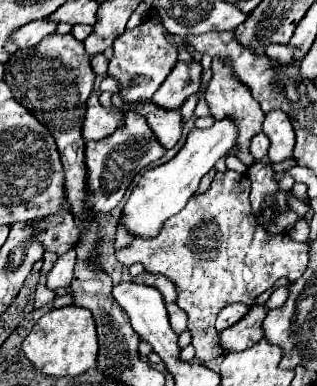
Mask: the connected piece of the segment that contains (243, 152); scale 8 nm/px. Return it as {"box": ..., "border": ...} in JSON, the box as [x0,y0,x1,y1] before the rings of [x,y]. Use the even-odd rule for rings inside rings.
{"box":[205,59,265,167],"border":[[[213,59],[211,69],[213,69],[213,79],[211,79],[209,87],[207,87],[205,101],[209,103],[213,119],[231,119],[235,123],[235,127],[239,129],[237,157],[241,159],[241,163],[245,163],[247,167],[251,167],[255,163],[255,159],[249,153],[249,141],[261,131],[261,123],[263,123],[265,113],[259,109],[259,103],[251,97],[251,93],[247,93],[247,87],[239,85],[239,81],[235,81],[235,75],[231,73],[229,65],[225,65],[223,61],[215,61]]]}

